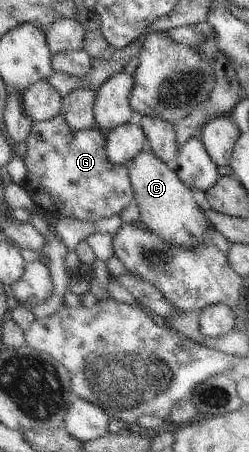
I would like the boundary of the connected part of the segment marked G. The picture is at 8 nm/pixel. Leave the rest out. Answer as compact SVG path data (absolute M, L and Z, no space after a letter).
M59 114L56 119L52 118L51 120L46 120L43 122L35 122L31 127L26 143L27 153L24 157L25 170L24 178L22 179L27 181L27 183L25 183L25 191L30 193L30 197L33 199L33 203L39 207L39 213L43 215L50 215L55 220L62 218L73 218L89 222L96 222L100 220L103 221L104 219L111 218L113 216L120 216L123 209L127 208L130 205L132 199L134 199L134 189L130 181L128 166L113 164L107 158L106 134L103 131L100 131L97 127L81 131L73 131L73 129L67 127L65 119L63 119L63 115Z

